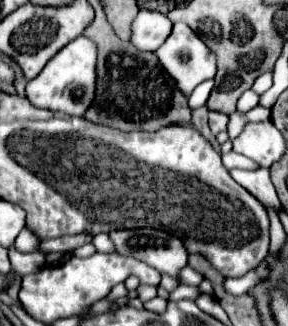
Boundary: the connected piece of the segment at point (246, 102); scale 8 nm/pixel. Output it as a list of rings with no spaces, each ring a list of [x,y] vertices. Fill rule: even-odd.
[[[247,90],[241,98],[239,98],[239,104],[237,104],[237,110],[239,112],[247,112],[251,108],[255,108],[259,104],[259,96],[253,92],[253,90]]]

